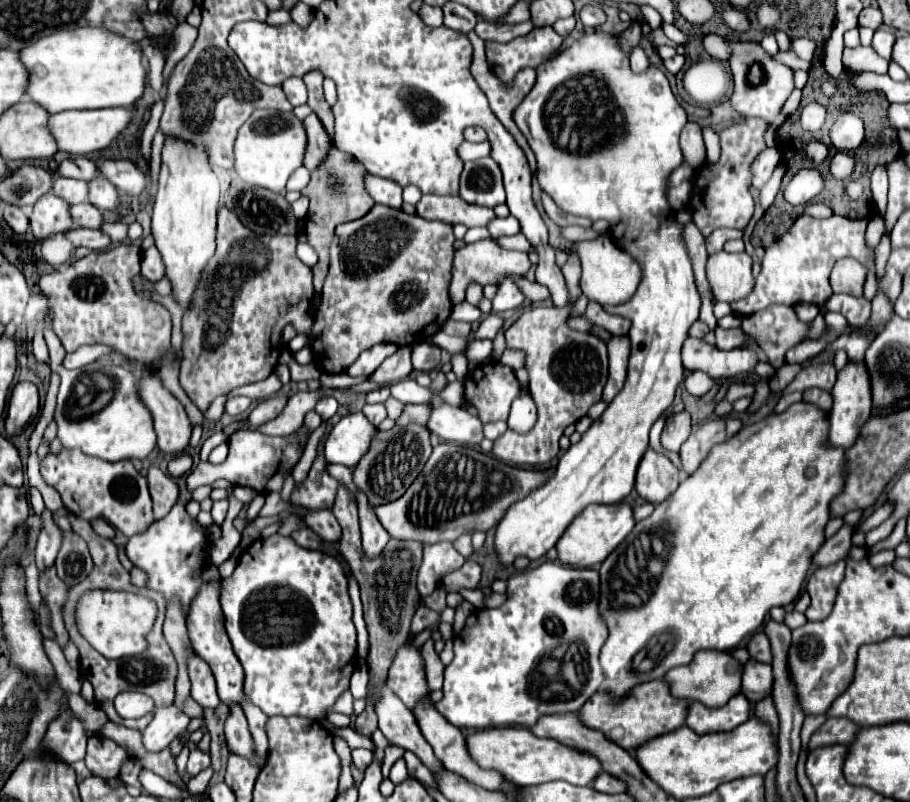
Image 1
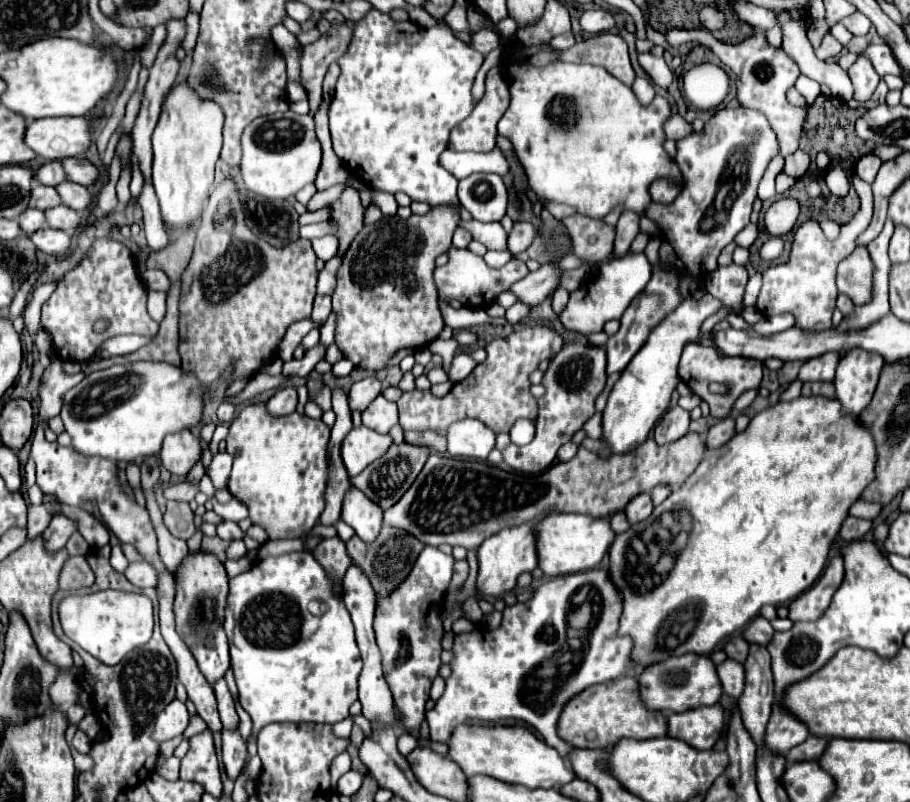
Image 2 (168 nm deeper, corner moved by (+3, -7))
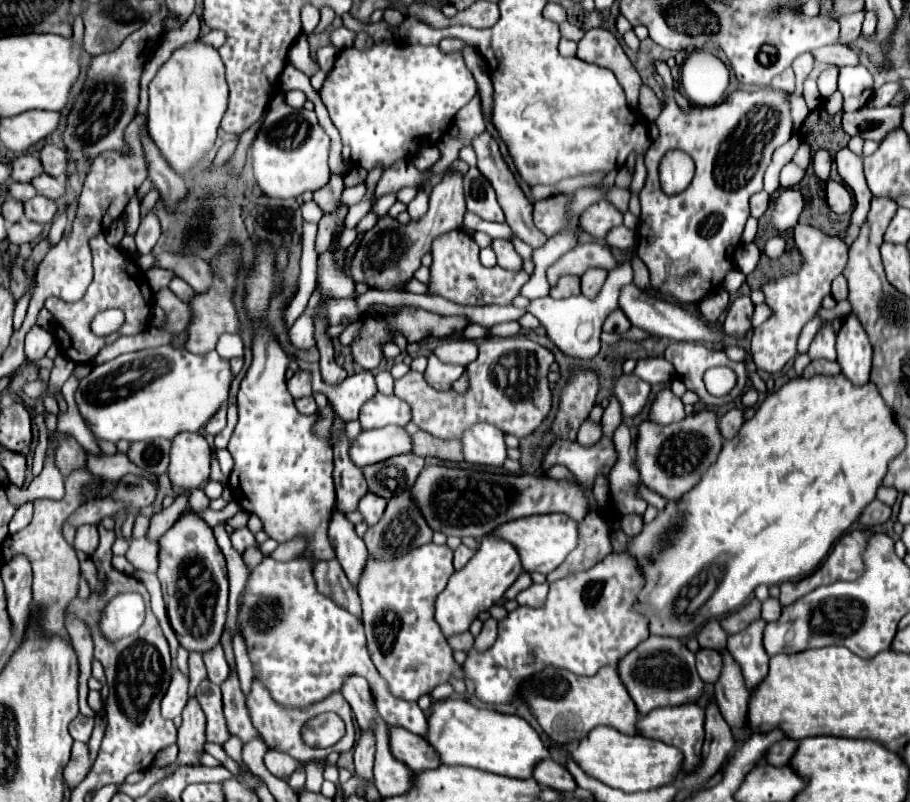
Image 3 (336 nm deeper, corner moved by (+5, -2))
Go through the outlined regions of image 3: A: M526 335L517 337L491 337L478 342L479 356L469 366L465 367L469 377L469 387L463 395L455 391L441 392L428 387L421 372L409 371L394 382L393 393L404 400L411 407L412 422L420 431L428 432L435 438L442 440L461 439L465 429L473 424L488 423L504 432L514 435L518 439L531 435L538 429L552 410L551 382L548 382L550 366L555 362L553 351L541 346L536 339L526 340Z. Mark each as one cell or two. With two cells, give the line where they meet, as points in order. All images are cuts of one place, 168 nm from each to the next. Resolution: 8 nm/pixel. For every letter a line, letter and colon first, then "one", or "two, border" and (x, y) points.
A: one

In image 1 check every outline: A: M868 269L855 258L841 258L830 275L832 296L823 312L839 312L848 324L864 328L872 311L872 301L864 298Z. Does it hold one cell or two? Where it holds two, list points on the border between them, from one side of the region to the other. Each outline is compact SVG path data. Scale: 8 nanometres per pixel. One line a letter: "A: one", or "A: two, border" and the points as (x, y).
A: two, border (833, 292), (848, 293), (862, 297)

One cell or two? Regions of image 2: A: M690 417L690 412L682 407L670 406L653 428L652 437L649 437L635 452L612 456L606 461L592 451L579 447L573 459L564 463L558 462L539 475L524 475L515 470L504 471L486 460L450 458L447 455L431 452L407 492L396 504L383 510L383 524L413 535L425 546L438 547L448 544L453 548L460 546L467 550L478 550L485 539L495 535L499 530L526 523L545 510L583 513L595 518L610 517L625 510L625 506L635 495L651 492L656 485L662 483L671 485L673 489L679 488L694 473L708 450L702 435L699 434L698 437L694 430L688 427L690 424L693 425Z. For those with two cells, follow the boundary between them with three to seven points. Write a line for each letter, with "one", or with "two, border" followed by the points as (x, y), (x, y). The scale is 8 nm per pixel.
A: two, border (690, 430), (676, 440), (661, 445), (651, 437)

